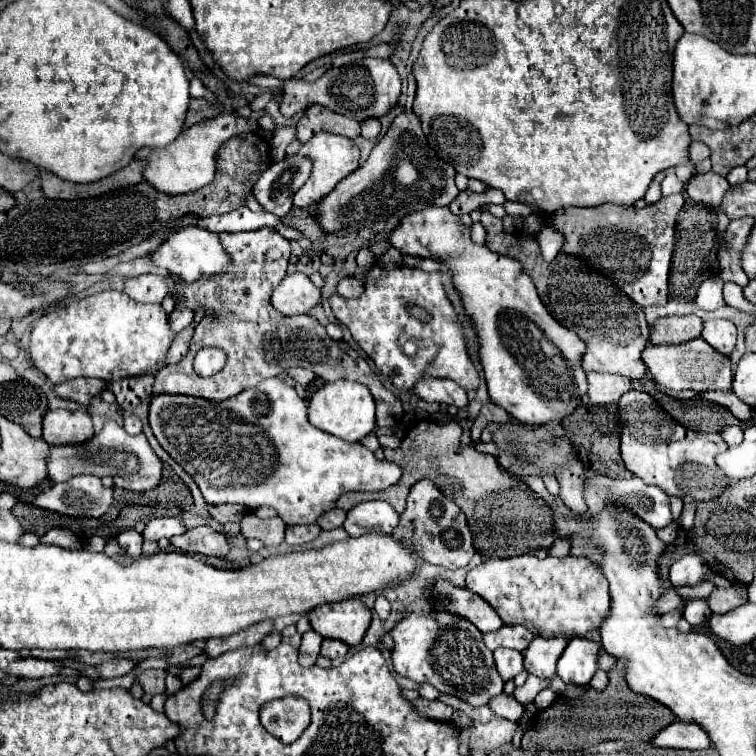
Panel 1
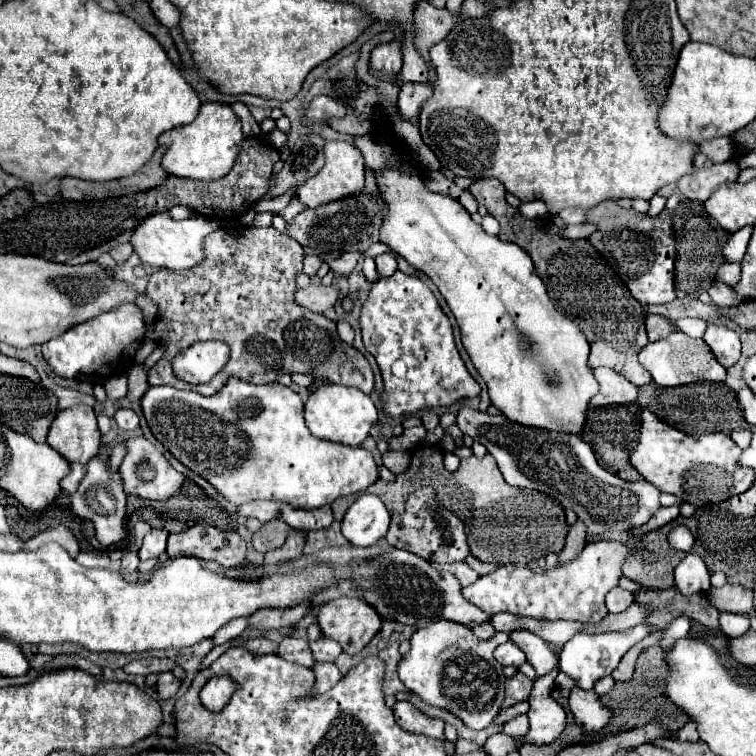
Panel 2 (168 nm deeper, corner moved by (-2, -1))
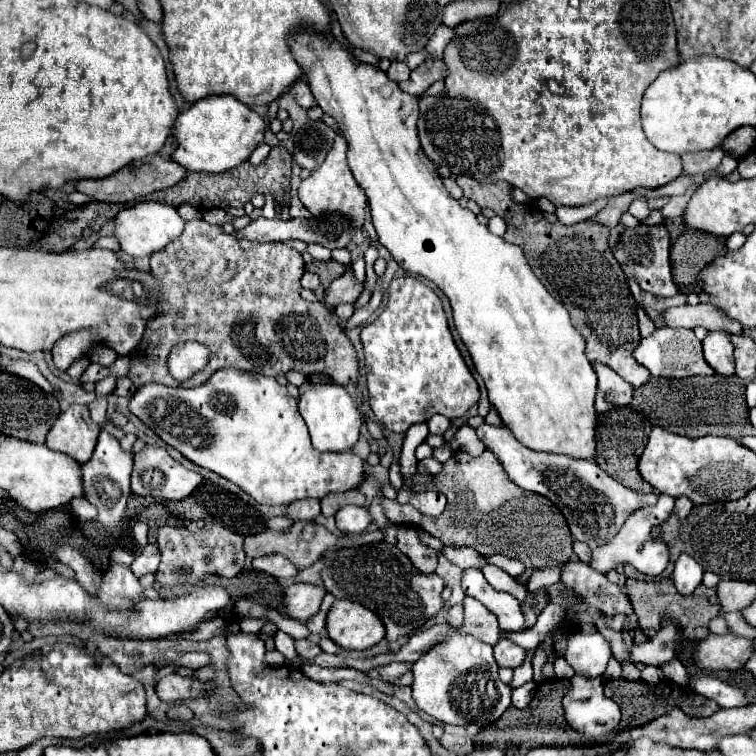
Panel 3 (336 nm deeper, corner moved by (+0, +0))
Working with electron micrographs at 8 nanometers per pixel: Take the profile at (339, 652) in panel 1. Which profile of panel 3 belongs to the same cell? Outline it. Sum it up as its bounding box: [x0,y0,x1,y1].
[295,639,321,659]

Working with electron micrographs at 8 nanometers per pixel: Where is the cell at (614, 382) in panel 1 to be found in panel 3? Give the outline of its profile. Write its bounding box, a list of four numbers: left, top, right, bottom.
[593,363,633,413]

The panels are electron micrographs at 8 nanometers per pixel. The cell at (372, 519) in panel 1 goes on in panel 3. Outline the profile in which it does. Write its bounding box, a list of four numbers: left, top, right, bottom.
[335,505,371,535]

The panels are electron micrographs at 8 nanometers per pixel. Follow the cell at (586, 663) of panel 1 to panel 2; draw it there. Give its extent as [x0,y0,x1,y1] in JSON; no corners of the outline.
[559,624,653,690]

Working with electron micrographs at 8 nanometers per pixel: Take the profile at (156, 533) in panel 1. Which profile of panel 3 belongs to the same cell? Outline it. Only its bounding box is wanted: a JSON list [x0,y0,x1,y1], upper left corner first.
[131,545,159,579]

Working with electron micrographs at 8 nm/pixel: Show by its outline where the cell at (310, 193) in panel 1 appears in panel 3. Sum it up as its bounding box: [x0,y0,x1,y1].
[299,135,367,229]

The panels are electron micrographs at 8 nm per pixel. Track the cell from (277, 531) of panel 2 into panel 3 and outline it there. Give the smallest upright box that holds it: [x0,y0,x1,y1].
[243,521,359,571]

